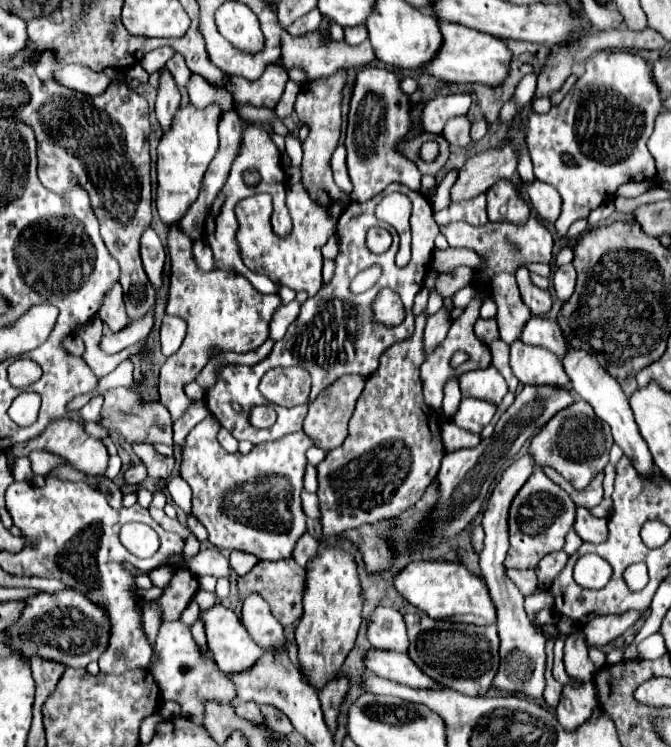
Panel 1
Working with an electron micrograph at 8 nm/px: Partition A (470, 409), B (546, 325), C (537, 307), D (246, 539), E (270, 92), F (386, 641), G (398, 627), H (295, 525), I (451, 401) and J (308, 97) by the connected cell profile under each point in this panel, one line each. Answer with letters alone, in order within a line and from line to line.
A
B
C
D H
E
F G
I
J

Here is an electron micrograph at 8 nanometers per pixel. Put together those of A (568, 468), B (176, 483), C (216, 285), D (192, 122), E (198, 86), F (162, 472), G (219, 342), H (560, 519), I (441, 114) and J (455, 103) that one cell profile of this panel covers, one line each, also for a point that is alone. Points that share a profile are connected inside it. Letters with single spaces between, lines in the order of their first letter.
A
B
C G
D
E
F
H
I J

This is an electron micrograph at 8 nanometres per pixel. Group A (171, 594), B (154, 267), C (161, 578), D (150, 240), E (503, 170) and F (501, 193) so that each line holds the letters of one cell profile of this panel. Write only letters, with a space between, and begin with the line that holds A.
A
B D
C
E
F

